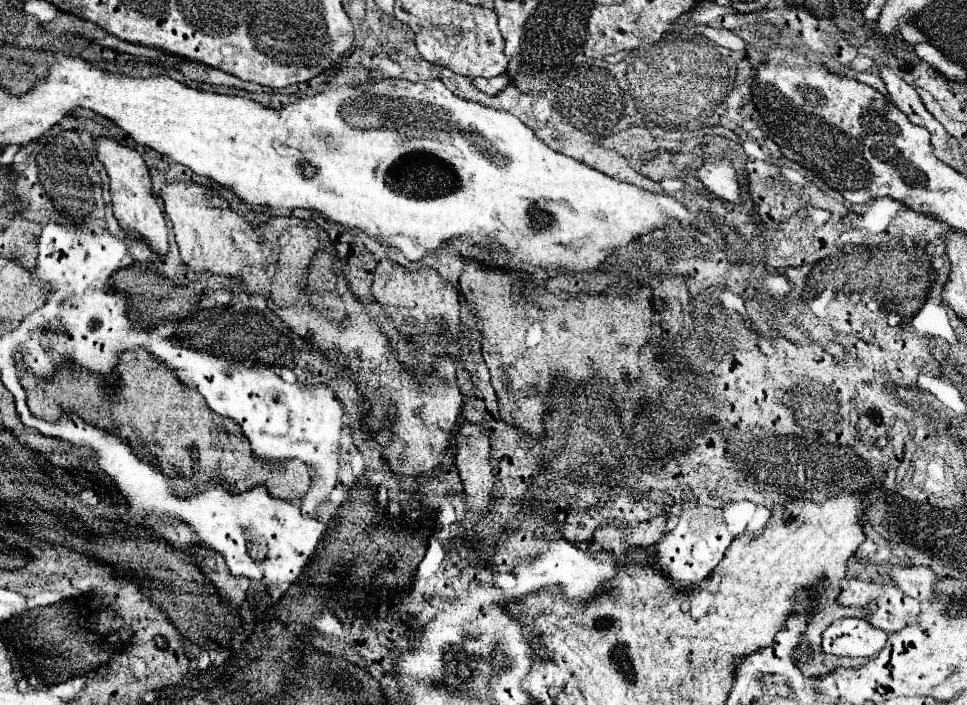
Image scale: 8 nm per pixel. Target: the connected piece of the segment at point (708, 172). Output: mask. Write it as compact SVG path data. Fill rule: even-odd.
M730 159L704 163L694 171L694 177L716 197L730 201L730 203L738 203L738 205L742 203L738 177Z

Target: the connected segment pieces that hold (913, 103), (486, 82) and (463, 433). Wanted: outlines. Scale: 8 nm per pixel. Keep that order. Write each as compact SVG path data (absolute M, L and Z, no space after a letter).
M880 69L880 77L882 81L886 83L886 89L894 101L894 105L914 123L914 125L920 125L920 127L926 127L932 135L932 145L934 149L946 149L946 141L948 141L948 135L944 131L944 127L934 119L934 115L930 115L930 111L924 107L922 99L918 97L916 89L906 85L902 81L902 77L896 73L896 71L890 71L890 69Z
M498 75L492 79L474 79L472 81L476 89L480 89L486 95L496 95L504 85L508 85L508 77L506 75Z
M462 421L460 433L458 433L458 445L456 445L456 467L464 485L466 495L466 507L468 511L474 511L474 515L484 515L484 509L492 501L492 489L494 489L494 473L490 465L490 441L488 441L488 427L484 423L472 423Z

